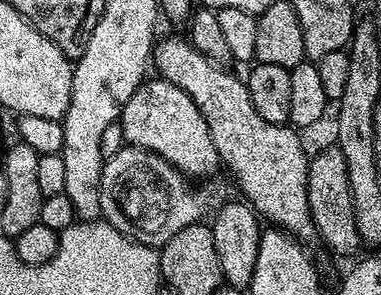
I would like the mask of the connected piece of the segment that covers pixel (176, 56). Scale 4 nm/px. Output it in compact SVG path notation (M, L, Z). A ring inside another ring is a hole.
M170 36L167 40L159 39L154 45L152 57L153 67L158 67L157 75L161 79L172 82L196 102L196 110L204 114L204 122L208 122L208 134L212 134L212 146L216 146L221 167L227 168L234 175L238 188L243 192L245 203L249 204L263 221L271 220L275 229L289 232L299 241L314 240L316 233L312 214L308 206L308 170L310 161L308 151L302 145L302 140L293 127L285 124L264 122L260 114L256 114L256 106L252 106L252 98L246 89L246 81L241 75L233 76L229 67L216 64L199 52L189 39Z

